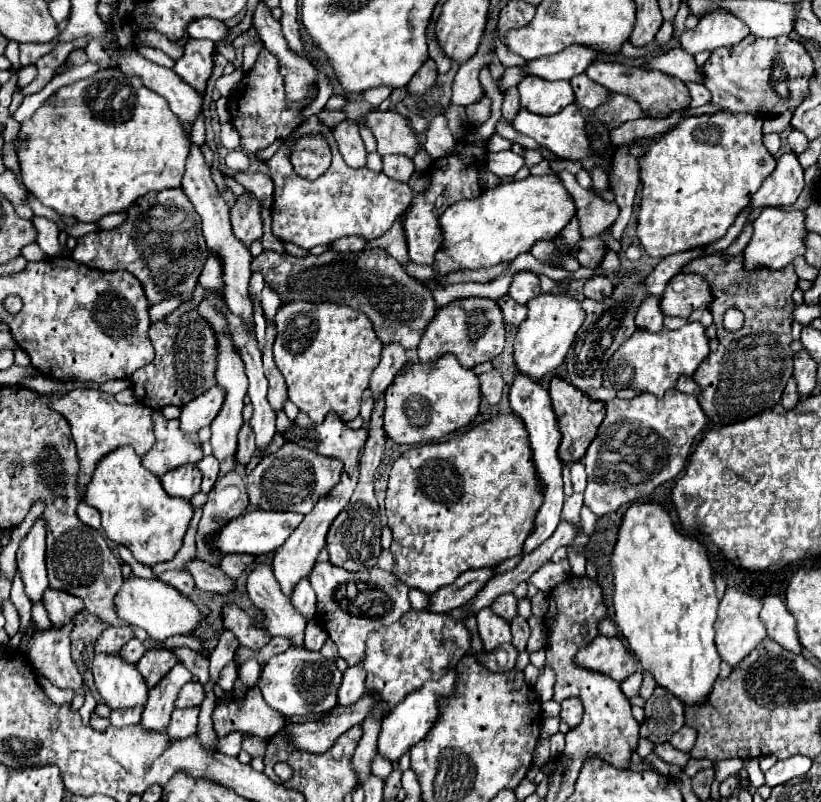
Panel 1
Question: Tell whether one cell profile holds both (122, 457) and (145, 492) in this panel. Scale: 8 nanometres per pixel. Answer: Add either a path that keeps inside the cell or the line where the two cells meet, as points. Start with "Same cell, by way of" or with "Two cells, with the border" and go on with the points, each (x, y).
Same cell, by way of (137, 475)

